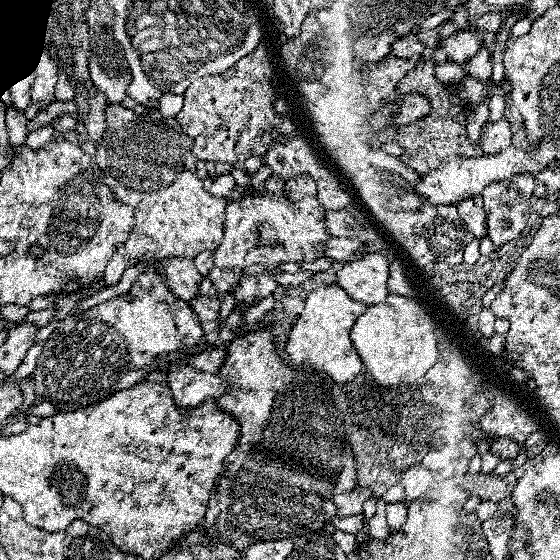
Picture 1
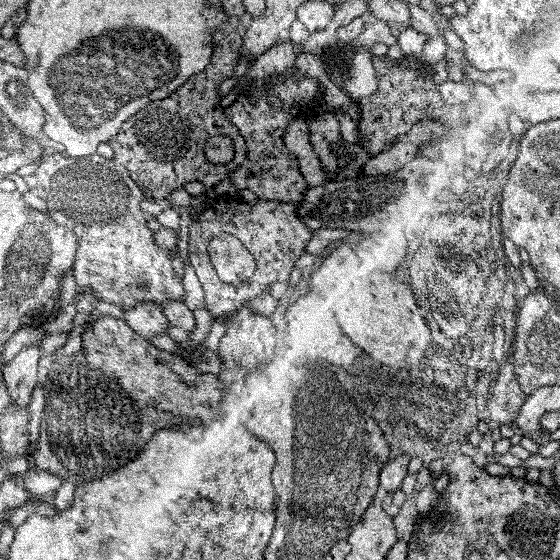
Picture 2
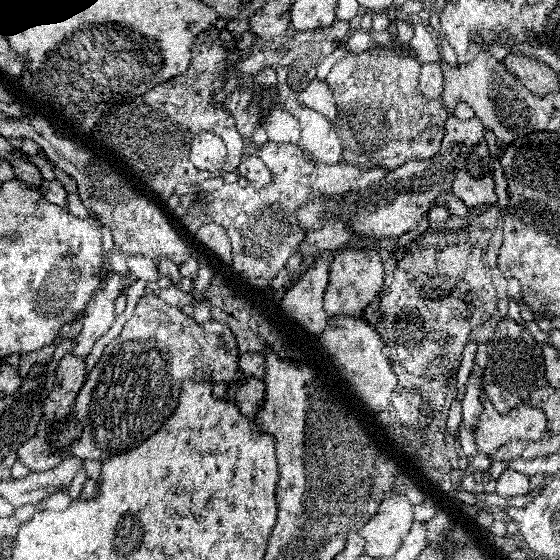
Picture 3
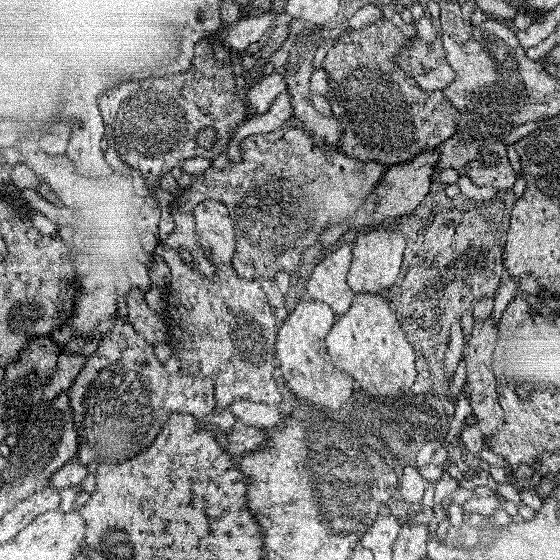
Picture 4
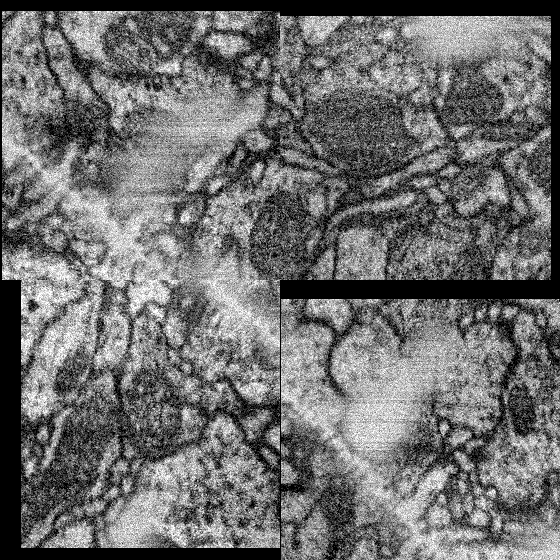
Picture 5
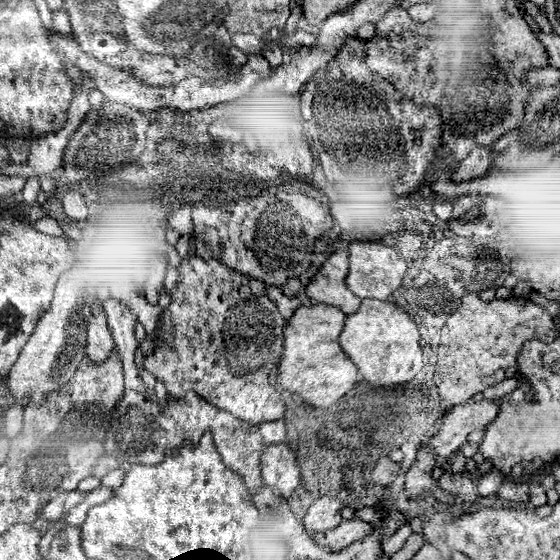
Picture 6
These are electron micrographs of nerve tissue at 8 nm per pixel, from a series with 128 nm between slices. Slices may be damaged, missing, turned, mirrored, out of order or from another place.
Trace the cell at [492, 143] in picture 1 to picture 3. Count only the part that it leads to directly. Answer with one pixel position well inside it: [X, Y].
[431, 79]

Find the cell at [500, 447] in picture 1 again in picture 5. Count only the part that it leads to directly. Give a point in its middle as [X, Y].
[467, 392]

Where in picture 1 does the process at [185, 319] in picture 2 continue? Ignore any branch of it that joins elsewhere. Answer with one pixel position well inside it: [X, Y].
[204, 263]

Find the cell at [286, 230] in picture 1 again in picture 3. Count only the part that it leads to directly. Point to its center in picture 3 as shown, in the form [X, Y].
[264, 227]

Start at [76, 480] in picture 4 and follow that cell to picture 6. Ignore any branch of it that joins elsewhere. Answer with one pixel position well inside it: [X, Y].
[108, 463]

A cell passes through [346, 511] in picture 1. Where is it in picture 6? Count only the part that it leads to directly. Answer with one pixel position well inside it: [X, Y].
[384, 473]

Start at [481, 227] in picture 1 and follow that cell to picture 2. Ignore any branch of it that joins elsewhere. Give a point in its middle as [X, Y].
[406, 94]

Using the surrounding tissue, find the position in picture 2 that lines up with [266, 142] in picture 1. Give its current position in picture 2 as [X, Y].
[204, 163]

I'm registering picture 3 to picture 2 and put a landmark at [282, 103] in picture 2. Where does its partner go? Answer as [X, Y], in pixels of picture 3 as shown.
[275, 97]

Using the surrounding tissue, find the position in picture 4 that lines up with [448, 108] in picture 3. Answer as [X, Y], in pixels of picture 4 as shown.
[462, 96]

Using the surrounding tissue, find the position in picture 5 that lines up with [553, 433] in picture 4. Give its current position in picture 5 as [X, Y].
[553, 450]

